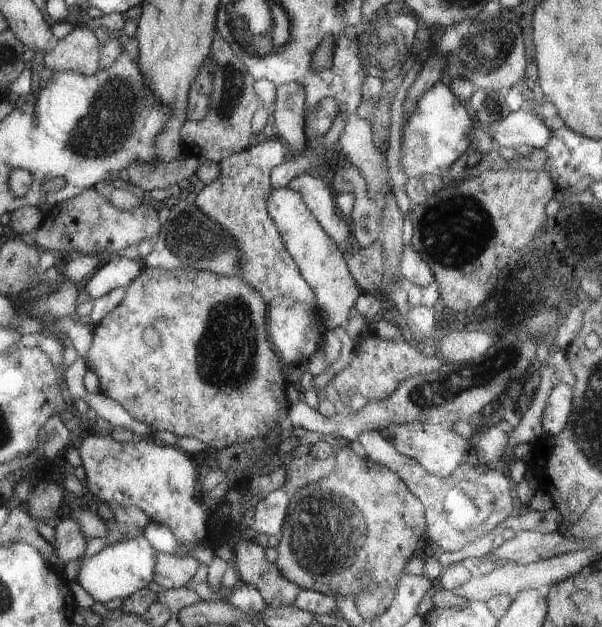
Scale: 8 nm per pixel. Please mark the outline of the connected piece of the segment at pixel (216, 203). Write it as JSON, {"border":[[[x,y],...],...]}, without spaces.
{"border":[[[273,138],[223,159],[219,162],[219,176],[198,192],[195,203],[232,235],[240,247],[240,254],[243,255],[240,276],[246,283],[257,289],[269,302],[276,297],[283,297],[308,306],[314,322],[311,332],[315,338],[314,347],[320,347],[323,344],[323,331],[316,331],[316,325],[319,324],[315,311],[316,294],[286,249],[277,223],[268,211],[268,198],[274,189],[272,170],[290,155],[285,143],[279,138]]]}

